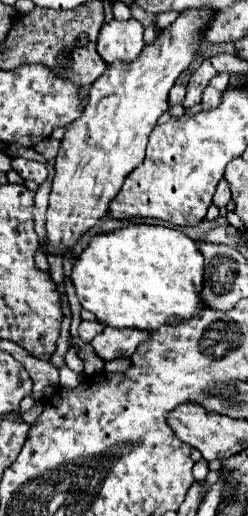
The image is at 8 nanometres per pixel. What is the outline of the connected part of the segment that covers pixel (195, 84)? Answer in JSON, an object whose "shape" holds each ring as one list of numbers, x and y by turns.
{"shape":[[206,58,206,60,200,64,200,68,192,74,190,82,188,82,188,92,186,92,186,98,184,98,184,108,192,108,192,106,200,104,202,92,204,92,204,88,208,86,208,82,210,82,214,76,216,76,216,70,214,70,214,66,210,64,210,60]]}

